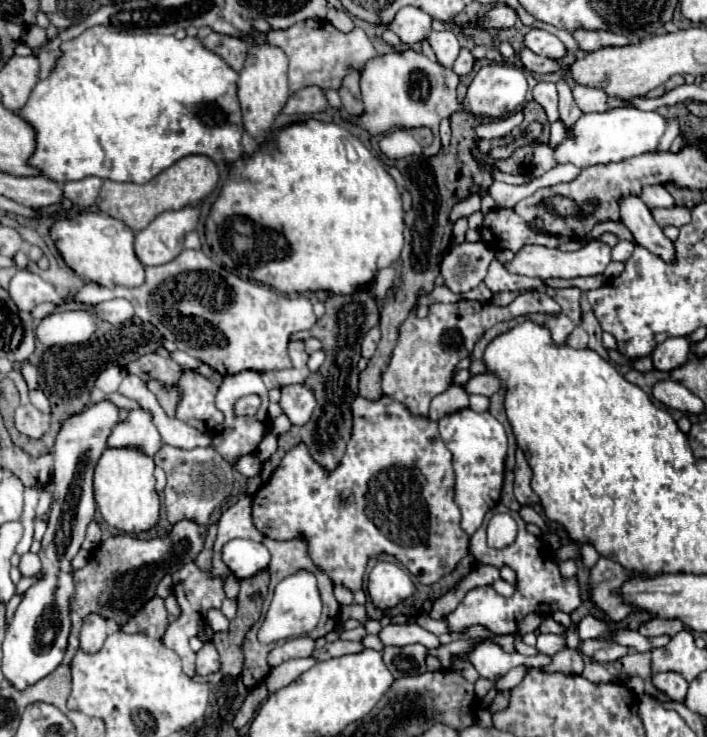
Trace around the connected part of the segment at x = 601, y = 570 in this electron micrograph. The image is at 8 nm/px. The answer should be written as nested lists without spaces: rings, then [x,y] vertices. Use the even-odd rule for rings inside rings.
[[[601,557],[589,573],[589,597],[597,609],[601,609],[609,621],[619,623],[623,621],[633,609],[623,605],[621,597],[617,595],[619,587],[629,579],[629,573],[615,561]]]

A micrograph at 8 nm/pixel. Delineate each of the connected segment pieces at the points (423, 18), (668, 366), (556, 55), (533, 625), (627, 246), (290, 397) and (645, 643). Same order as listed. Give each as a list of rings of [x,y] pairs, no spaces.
[[[403,7],[395,15],[389,29],[393,33],[397,33],[405,45],[413,45],[413,43],[427,39],[427,35],[431,33],[431,17],[427,13],[423,13],[421,9]]]
[[[671,337],[655,347],[651,353],[653,365],[657,371],[673,371],[687,363],[689,359],[689,339],[685,337]]]
[[[531,29],[525,35],[525,47],[529,47],[533,53],[541,57],[551,57],[551,59],[561,59],[567,55],[567,47],[553,33],[543,29]]]
[[[529,613],[529,615],[521,621],[521,625],[519,625],[519,635],[535,633],[537,627],[539,627],[539,623],[541,623],[541,617],[539,617],[537,613]]]
[[[619,241],[615,247],[613,247],[613,261],[627,261],[629,255],[633,253],[633,243],[629,241]]]
[[[289,385],[289,387],[281,389],[279,405],[293,425],[305,425],[311,419],[311,413],[313,413],[317,401],[307,387]]]
[[[621,629],[617,633],[613,633],[613,639],[637,653],[645,653],[645,651],[651,651],[651,643],[647,637],[643,637],[641,633],[633,633],[629,629]]]

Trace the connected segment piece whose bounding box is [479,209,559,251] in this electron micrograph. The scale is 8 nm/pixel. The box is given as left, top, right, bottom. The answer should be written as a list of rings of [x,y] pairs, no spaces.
[[[491,209],[483,219],[479,235],[481,241],[493,251],[503,249],[519,251],[523,245],[545,245],[545,247],[559,245],[557,237],[531,233],[525,219],[519,217],[513,209]]]

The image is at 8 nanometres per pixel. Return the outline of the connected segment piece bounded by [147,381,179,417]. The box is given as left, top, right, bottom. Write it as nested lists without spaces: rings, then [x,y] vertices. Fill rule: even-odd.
[[[149,381],[147,383],[149,391],[157,397],[159,405],[163,407],[163,411],[167,413],[167,417],[175,417],[175,409],[177,409],[177,403],[179,403],[179,389],[177,387],[171,387],[169,391],[163,389],[157,381]]]

